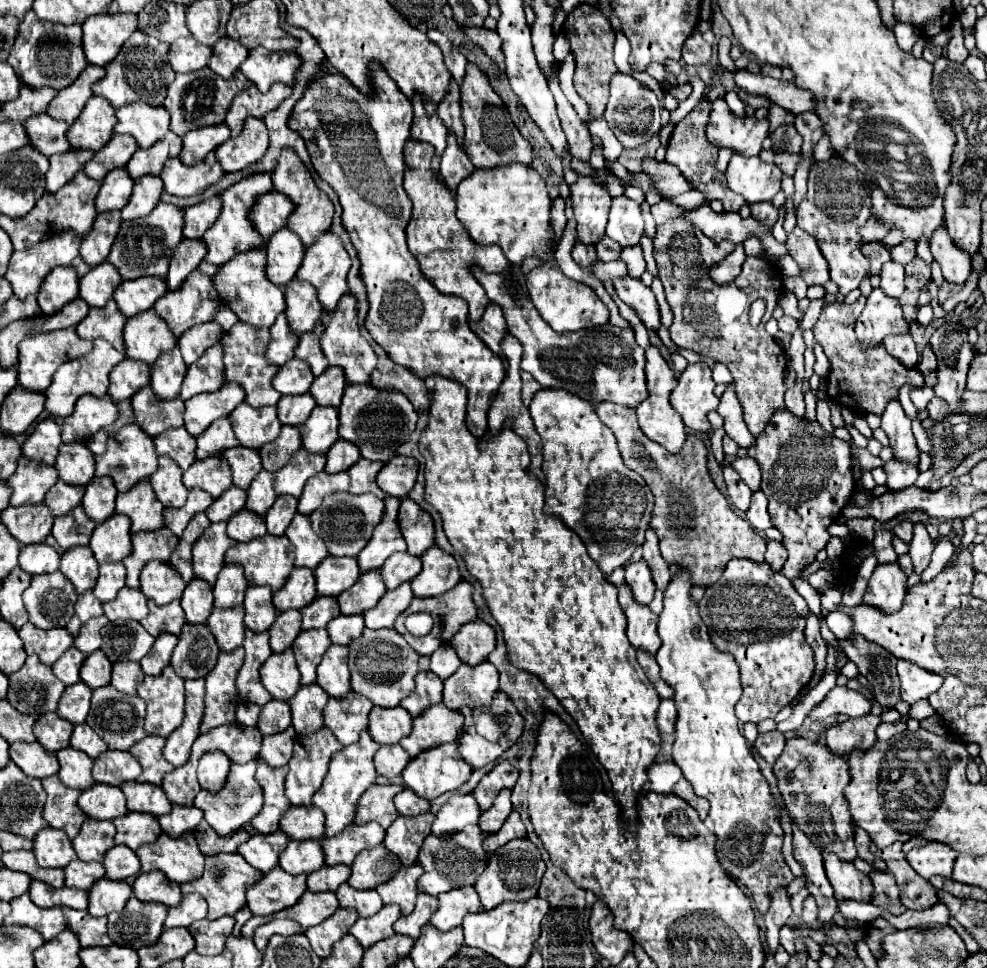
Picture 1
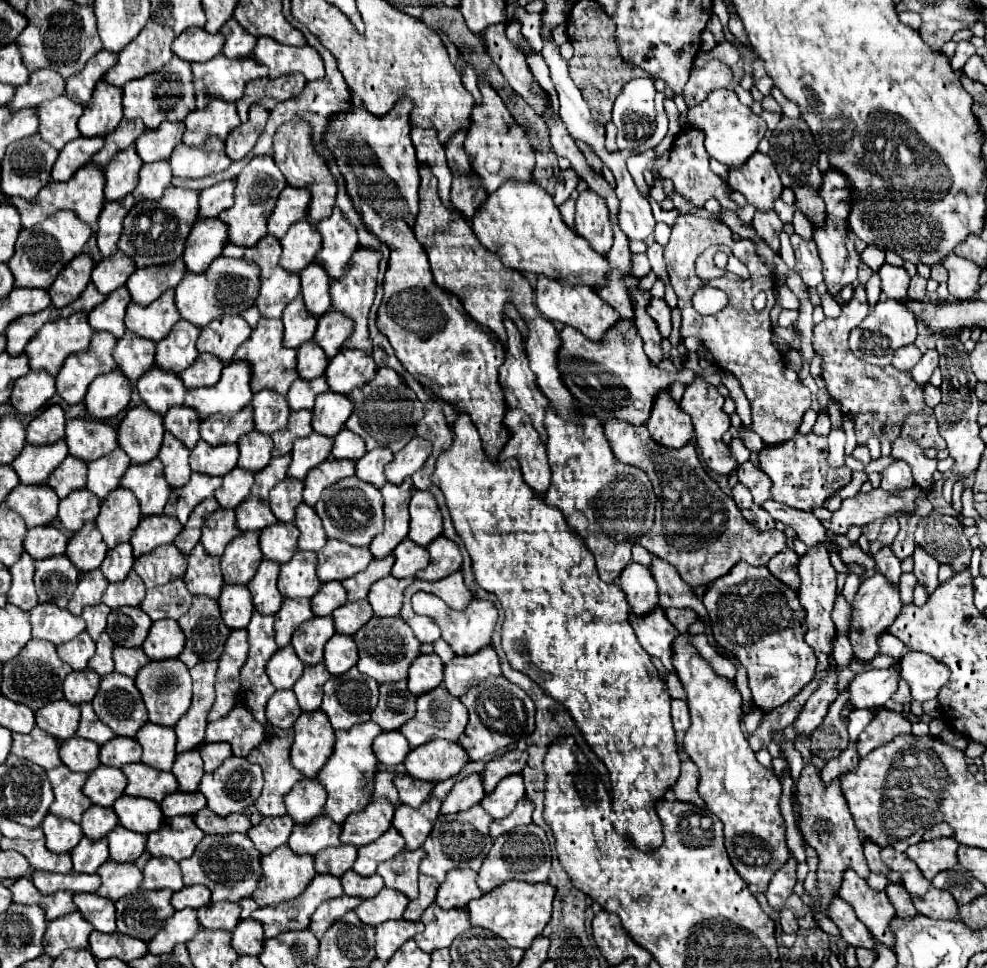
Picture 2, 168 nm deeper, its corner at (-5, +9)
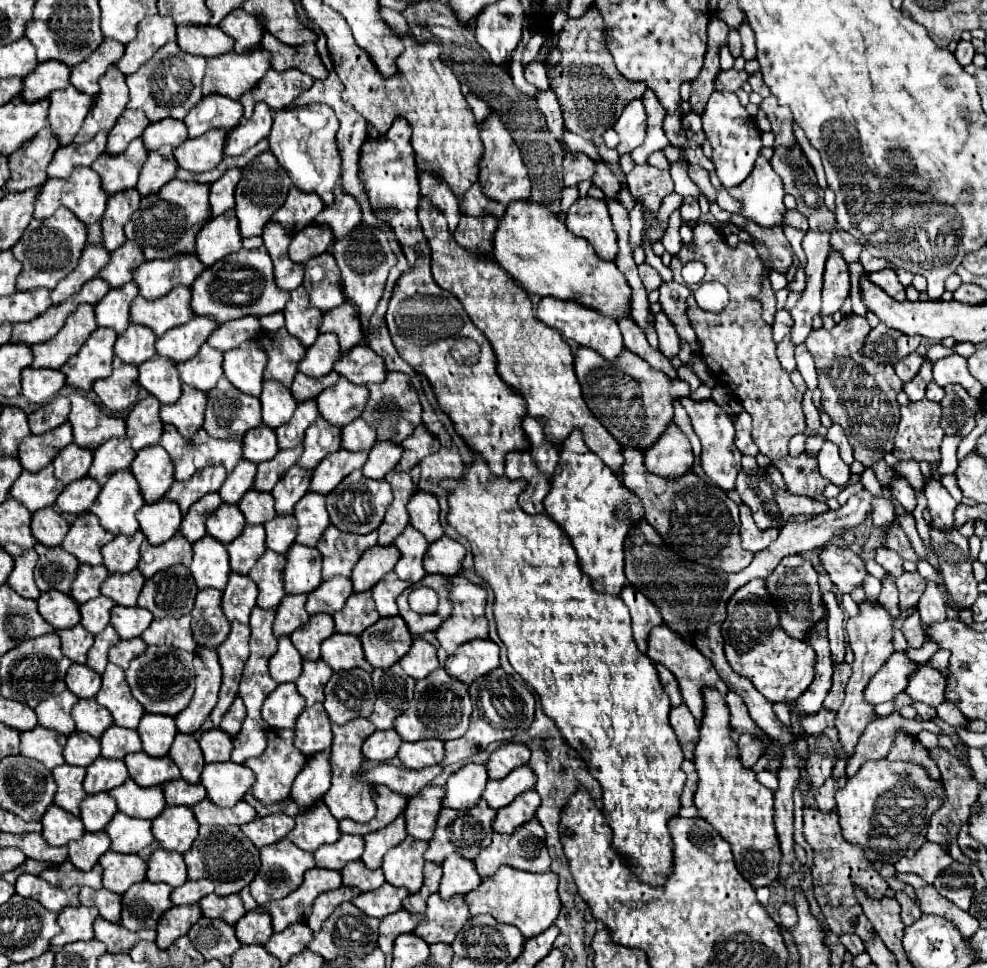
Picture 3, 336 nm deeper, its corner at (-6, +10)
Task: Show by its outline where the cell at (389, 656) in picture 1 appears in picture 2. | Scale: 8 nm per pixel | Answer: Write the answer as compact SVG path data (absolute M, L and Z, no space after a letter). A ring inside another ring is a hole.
M373 617L353 635L353 639L359 649L359 661L357 661L359 671L373 677L377 683L405 679L407 669L411 661L417 657L421 645L413 635L411 627L401 617Z

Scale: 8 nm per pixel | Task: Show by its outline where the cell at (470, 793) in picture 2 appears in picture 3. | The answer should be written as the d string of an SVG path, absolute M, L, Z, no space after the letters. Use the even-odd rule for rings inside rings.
M468 764L448 778L442 804L446 808L470 808L474 806L474 802L478 802L478 798L482 798L486 782L486 766Z

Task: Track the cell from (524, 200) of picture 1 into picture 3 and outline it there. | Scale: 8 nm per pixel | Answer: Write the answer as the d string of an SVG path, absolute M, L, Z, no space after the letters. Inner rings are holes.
M526 200L508 204L502 218L498 218L492 256L530 294L578 300L612 318L628 314L630 310L630 286L624 274L614 262L598 258L586 238L570 234L564 220L550 212L542 202Z

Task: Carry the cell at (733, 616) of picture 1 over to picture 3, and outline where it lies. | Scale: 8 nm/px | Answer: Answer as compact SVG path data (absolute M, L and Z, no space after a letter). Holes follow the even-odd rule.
M752 580L730 598L730 604L726 604L726 620L722 622L724 650L730 666L746 676L770 702L796 700L812 684L816 664L816 654L810 644L790 638L778 620L780 608L772 602L766 582ZM762 600L768 602L762 604Z

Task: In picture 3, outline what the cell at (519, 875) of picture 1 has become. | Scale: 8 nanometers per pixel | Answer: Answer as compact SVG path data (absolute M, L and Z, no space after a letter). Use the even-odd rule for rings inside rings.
M530 820L530 822L522 824L522 826L518 826L512 834L494 834L492 844L486 850L482 850L478 854L478 858L474 860L480 878L494 876L500 866L512 866L516 870L544 874L544 872L550 870L550 862L552 860L548 856L546 842L544 842L544 828L542 828L542 824L538 820Z

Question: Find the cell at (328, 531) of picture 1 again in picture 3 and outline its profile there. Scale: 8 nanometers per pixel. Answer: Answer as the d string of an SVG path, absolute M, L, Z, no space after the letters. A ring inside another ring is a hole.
M354 470L354 474L350 474L340 486L336 486L336 490L332 490L326 496L326 508L330 514L330 522L338 530L352 534L370 534L382 524L390 498L392 498L390 484L386 484L384 480L370 480L360 470Z

